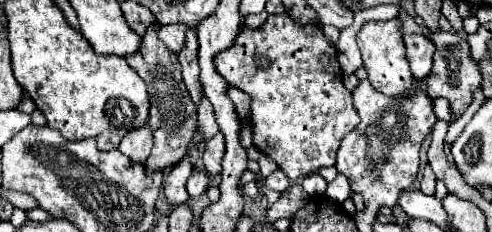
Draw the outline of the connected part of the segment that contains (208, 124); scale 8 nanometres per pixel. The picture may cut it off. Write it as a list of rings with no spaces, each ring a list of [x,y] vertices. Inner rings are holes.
[[[207,97],[201,99],[201,105],[197,109],[197,131],[199,131],[199,135],[201,135],[203,141],[209,141],[219,131],[213,107],[209,105]]]

